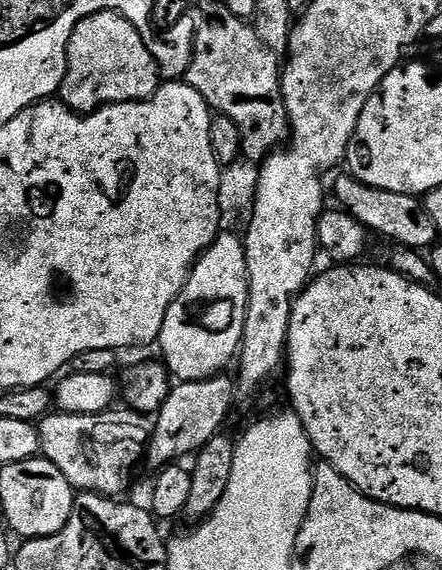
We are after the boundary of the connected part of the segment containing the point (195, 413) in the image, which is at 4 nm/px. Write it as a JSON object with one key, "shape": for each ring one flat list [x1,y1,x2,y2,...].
{"shape":[[227,376,206,382,179,382,163,401,154,419,155,430,153,426,149,434,146,465,162,468,178,463,186,454,198,454,205,444,209,444,209,440,224,429,223,421,231,410,231,401,236,401,236,398,234,381,230,377,227,379]]}

